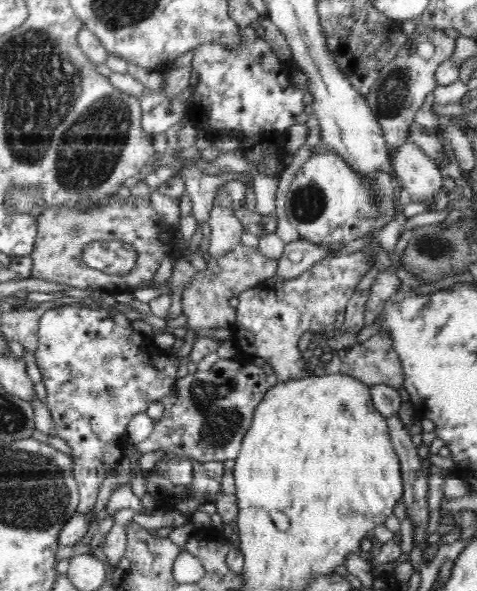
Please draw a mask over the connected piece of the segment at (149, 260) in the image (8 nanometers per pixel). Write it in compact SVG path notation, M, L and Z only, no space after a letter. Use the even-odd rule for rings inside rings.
M114 195L110 199L106 199L106 205L102 208L88 208L85 210L78 210L78 208L46 208L37 217L38 231L36 239L36 247L30 255L33 259L32 277L38 277L40 279L48 279L54 281L54 283L65 283L68 287L78 287L78 289L93 289L105 291L107 294L119 293L119 292L132 292L136 288L140 288L140 285L148 283L154 279L156 271L162 263L164 257L171 255L173 251L175 241L172 240L174 233L178 230L174 230L174 227L166 224L164 215L160 215L158 211L152 206L151 200L130 196L128 203L123 204L119 198ZM100 240L120 240L125 243L130 243L139 258L136 259L136 267L130 269L130 279L119 276L110 276L103 271L94 269L88 266L82 259L82 251L86 248L86 245L93 243L93 241Z

